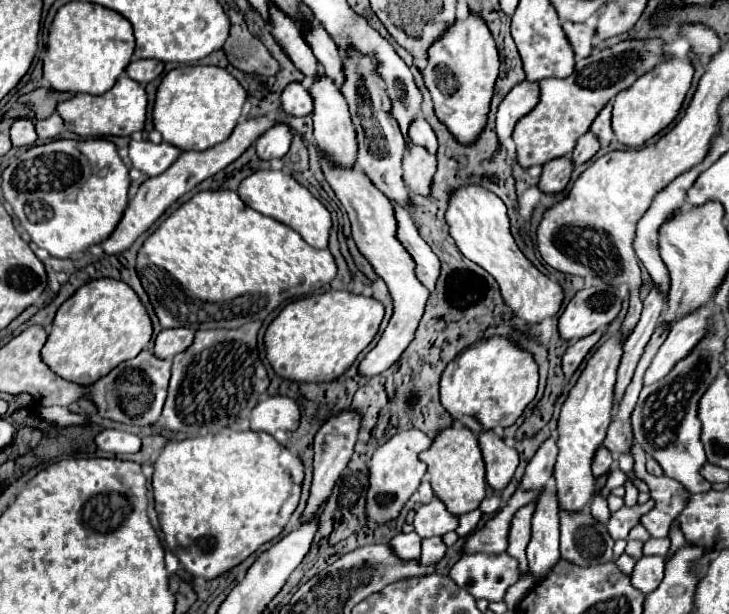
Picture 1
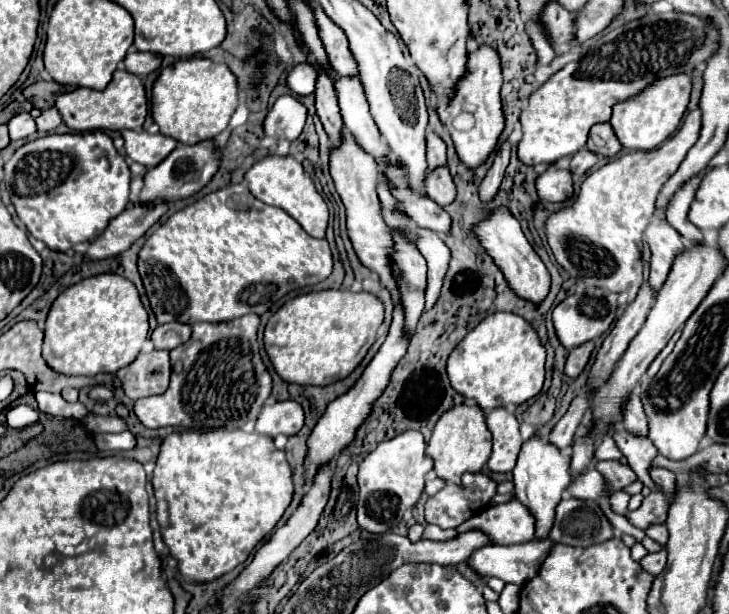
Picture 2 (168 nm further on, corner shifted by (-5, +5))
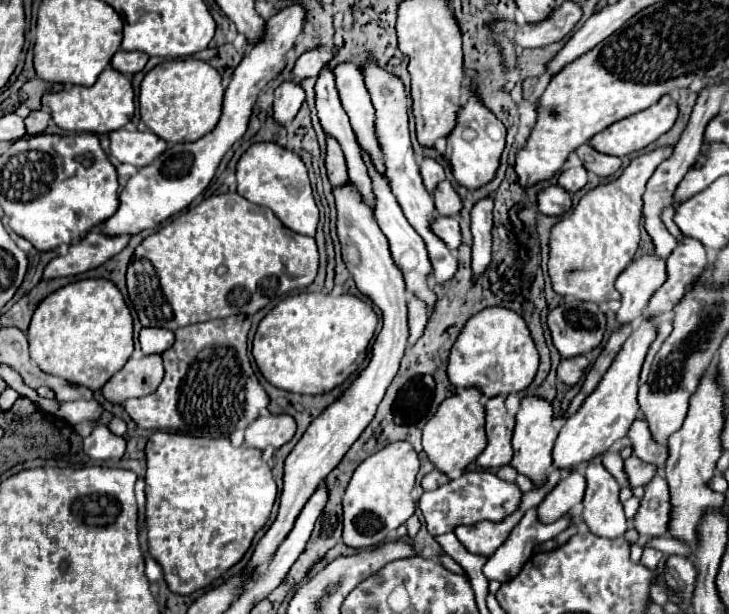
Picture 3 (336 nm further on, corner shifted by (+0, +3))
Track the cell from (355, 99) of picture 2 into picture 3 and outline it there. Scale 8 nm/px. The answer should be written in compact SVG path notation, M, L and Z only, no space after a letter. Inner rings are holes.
M369 166L369 174L373 178L373 192L377 194L377 210L375 210L375 220L381 228L381 232L387 236L389 240L389 248L391 248L391 258L397 264L397 268L403 272L405 278L405 288L407 294L419 298L421 302L427 304L427 314L433 312L435 308L435 292L433 292L433 284L431 284L431 274L433 274L433 266L427 258L427 250L425 250L425 242L421 242L421 238L417 238L417 232L409 226L407 218L401 214L401 206L397 206L397 200L393 198L393 192L389 190L389 186L385 186L385 182L381 182L381 178L377 178L377 174L373 174L373 168Z

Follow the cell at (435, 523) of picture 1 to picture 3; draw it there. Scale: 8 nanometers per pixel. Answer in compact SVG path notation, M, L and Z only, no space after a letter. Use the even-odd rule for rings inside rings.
M479 470L479 472L463 472L463 476L451 480L437 490L425 492L419 500L419 508L425 516L425 524L431 536L439 536L445 532L453 532L461 524L477 524L481 520L501 522L519 510L521 504L521 488L515 482L505 482L497 478L497 474Z

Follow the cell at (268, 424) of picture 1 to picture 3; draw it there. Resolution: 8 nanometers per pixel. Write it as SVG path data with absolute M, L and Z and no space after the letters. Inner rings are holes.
M263 414L255 422L251 422L245 430L245 444L249 448L265 450L267 446L281 448L295 434L295 420L287 414Z

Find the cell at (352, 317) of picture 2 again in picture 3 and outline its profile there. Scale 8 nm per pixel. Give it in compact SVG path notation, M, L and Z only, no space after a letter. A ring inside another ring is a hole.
M301 292L283 298L267 316L259 322L259 328L253 338L253 358L259 372L265 376L269 384L281 388L285 392L295 394L325 394L331 392L335 386L343 384L365 360L367 346L377 328L377 314L373 308L359 300L353 294L331 296L323 292Z

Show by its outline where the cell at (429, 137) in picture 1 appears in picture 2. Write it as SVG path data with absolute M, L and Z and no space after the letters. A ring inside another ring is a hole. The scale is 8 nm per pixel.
M436 132L426 134L426 158L428 158L428 168L446 164L446 144Z

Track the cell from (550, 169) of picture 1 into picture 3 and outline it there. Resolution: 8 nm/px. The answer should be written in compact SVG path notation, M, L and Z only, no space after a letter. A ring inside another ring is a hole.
M551 186L539 192L537 196L539 212L545 216L563 216L571 210L571 196L561 186Z

